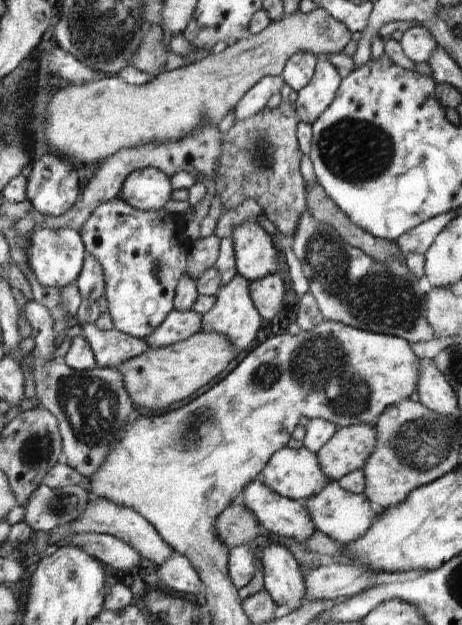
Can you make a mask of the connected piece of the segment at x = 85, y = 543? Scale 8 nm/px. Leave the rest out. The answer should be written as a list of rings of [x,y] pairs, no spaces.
[[[81,532],[81,534],[71,534],[67,536],[63,542],[59,542],[58,546],[71,544],[83,548],[85,552],[93,554],[93,558],[117,570],[131,570],[135,566],[139,566],[142,555],[137,552],[131,544],[123,542],[113,535],[105,533]]]

